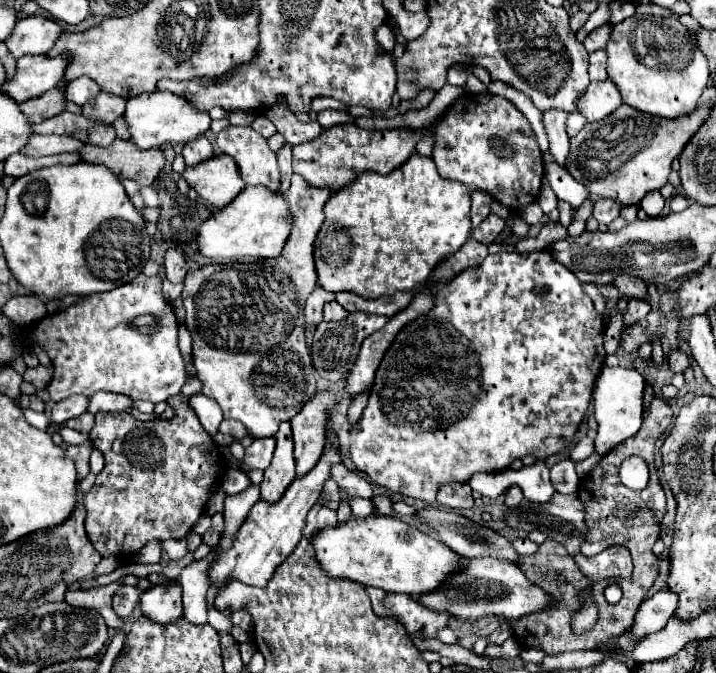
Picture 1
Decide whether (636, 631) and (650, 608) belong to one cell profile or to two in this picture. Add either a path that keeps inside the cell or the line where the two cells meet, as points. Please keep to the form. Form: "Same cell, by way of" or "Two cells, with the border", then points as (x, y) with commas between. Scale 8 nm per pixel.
Same cell, by way of (647, 619)

